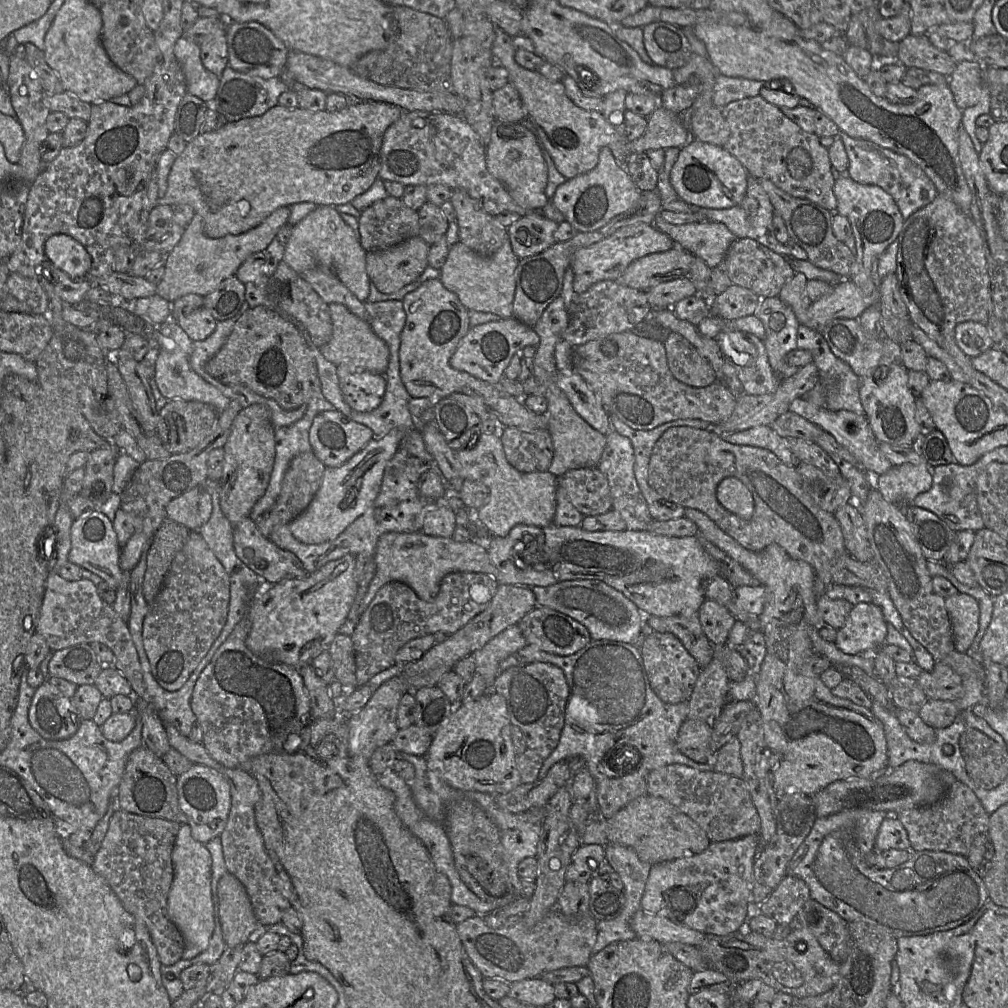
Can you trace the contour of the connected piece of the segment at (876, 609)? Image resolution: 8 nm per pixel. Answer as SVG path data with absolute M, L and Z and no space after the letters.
M861 602L855 604L845 622L837 630L835 645L846 654L860 654L866 651L876 651L886 642L887 621L881 608L872 602Z

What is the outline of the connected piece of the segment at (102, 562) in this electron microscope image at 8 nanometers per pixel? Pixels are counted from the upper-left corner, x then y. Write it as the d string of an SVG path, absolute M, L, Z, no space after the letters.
M98 509L89 514L74 519L71 526L71 549L68 555L68 561L87 569L102 578L104 582L112 588L117 589L121 586L129 585L129 572L124 572L120 566L121 546L118 542L117 534L113 527L112 520Z

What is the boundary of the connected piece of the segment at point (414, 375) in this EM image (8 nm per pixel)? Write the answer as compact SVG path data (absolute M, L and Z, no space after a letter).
M438 277L422 282L416 290L406 294L402 302L406 322L401 332L399 371L411 397L438 399L450 396L458 389L471 389L484 399L505 394L521 399L531 394L539 394L539 383L533 375L524 382L503 377L497 383L489 383L450 365L451 356L470 329L469 314L457 295L446 289Z

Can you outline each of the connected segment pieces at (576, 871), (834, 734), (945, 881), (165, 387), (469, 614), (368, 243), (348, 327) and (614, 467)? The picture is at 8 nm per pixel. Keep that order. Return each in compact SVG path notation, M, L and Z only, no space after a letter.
M582 844L572 855L566 870L566 881L588 883L593 878L593 871L606 861L605 847L599 844Z
M684 508L684 514L696 524L701 536L738 562L766 589L766 602L758 616L758 629L765 637L766 656L756 676L755 707L761 715L766 747L781 757L772 772L774 792L778 796L794 793L811 796L835 781L868 778L872 772L886 767L887 742L884 728L872 711L834 696L819 675L803 674L809 659L815 654L809 630L827 625L817 610L817 599L827 588L817 578L814 568L804 561L791 558L778 544L770 544L760 551L743 548L699 510Z
M848 809L816 818L809 835L788 863L787 875L804 880L810 889L810 898L848 923L866 922L896 939L951 930L972 919L989 900L989 895L983 877L970 866L967 857L944 851L918 851L911 852L907 862L894 868L872 869L866 865L864 858L875 849L876 835L886 816L883 811Z
M172 317L157 327L164 337L171 339L174 343L174 347L159 347L154 379L161 394L168 400L183 399L207 403L213 406L217 412L226 409L231 400L191 368L190 356L193 351L193 340L178 325L176 319Z
M452 572L441 580L435 600L426 602L406 583L385 584L361 614L351 635L357 685L367 684L377 673L395 665L396 654L410 640L437 632L457 632L488 607L498 586L498 581L485 573Z
M388 195L361 211L358 217L360 243L366 251L383 250L418 236L419 216L417 210L405 205L401 198Z
M339 303L329 304L329 311L333 331L330 340L319 347L322 355L336 366L346 366L348 370L362 370L384 375L389 364L390 349L386 342L375 334L370 323Z
M612 431L606 436L606 445L597 468L606 476L612 498L612 510L618 512L628 530L646 531L652 521L647 502L637 484L634 474L635 456L631 441Z

